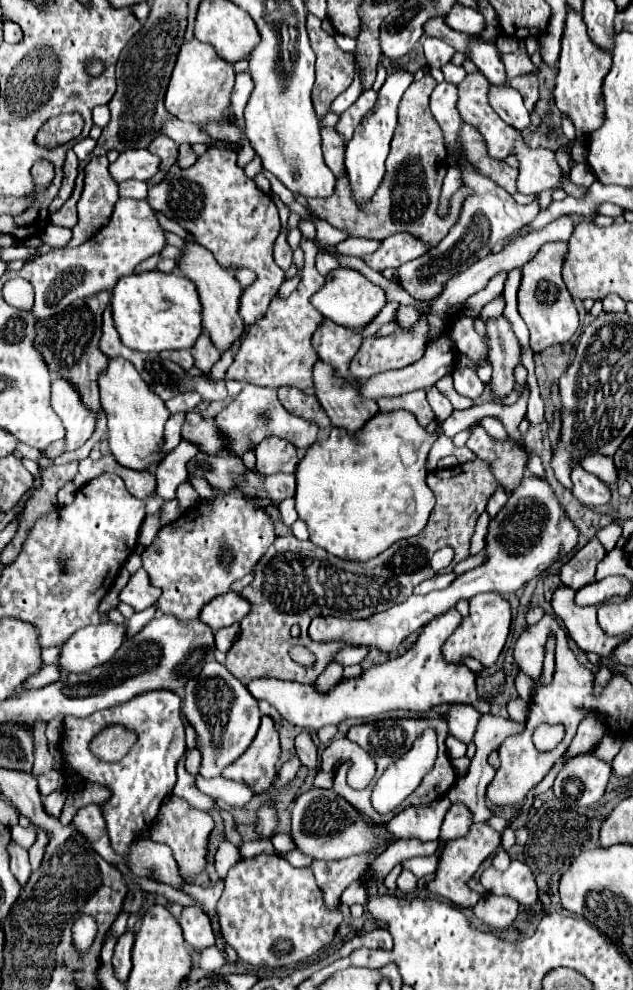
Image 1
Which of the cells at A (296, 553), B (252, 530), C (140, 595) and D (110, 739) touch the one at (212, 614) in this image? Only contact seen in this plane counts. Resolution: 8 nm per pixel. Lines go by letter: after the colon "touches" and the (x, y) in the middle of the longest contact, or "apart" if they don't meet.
A: touches (249, 606)
B: touches (210, 601)
C: apart
D: apart

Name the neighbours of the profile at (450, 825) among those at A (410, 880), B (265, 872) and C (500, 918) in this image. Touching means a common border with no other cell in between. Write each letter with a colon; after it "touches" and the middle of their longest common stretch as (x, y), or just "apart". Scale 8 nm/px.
A: apart
B: apart
C: apart

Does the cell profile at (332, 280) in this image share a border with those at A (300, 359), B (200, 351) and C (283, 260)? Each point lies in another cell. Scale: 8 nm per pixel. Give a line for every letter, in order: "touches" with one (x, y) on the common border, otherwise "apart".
A: touches (312, 295)
B: apart
C: apart

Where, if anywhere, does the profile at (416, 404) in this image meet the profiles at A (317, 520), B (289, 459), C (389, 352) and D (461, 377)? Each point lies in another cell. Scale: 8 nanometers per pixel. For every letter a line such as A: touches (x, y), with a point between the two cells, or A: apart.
A: touches (408, 412)
B: apart
C: apart
D: apart

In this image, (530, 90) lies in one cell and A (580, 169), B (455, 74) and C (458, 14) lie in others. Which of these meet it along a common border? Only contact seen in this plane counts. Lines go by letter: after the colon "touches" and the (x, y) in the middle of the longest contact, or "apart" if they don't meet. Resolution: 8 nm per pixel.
A: apart
B: apart
C: apart

